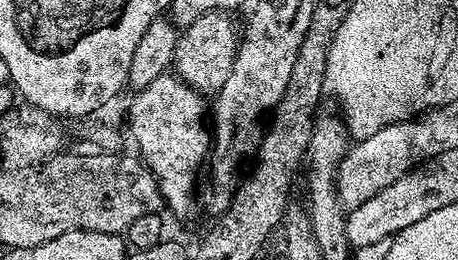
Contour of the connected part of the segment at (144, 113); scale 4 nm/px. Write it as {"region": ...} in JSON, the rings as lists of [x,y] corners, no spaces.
{"region":[[[168,74],[153,78],[149,86],[134,93],[127,108],[127,124],[139,143],[141,157],[163,196],[163,203],[179,216],[187,216],[197,208],[197,180],[195,171],[199,163],[208,159],[213,147],[213,136],[209,124],[203,121],[209,108],[203,105],[204,97],[179,76]]]}

